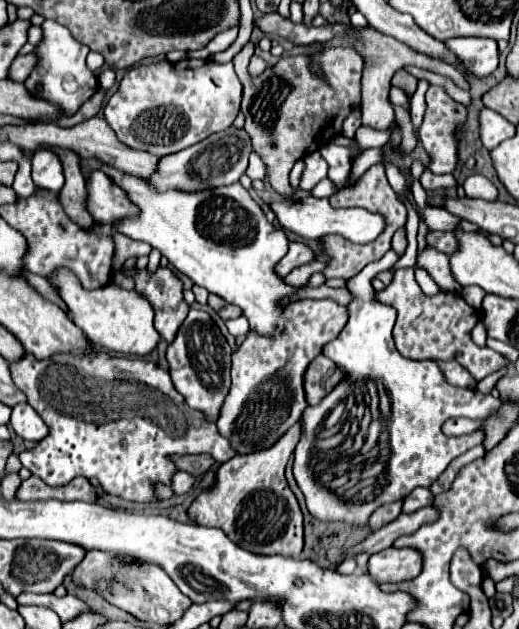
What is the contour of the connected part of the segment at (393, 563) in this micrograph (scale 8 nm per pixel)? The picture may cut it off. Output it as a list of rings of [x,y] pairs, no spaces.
[[[386,548],[370,556],[370,576],[382,582],[406,582],[420,574],[422,554],[414,548]]]

